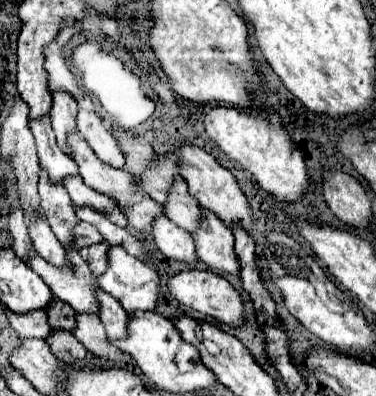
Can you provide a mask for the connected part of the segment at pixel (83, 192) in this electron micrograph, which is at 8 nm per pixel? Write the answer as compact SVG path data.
M80 175L68 177L68 181L64 181L64 187L66 187L68 195L72 197L74 205L96 209L96 211L104 213L104 215L106 215L112 223L116 223L118 227L126 227L126 217L120 213L120 209L116 207L116 203L114 203L110 197L104 197L102 193L98 193L96 189L84 185Z

